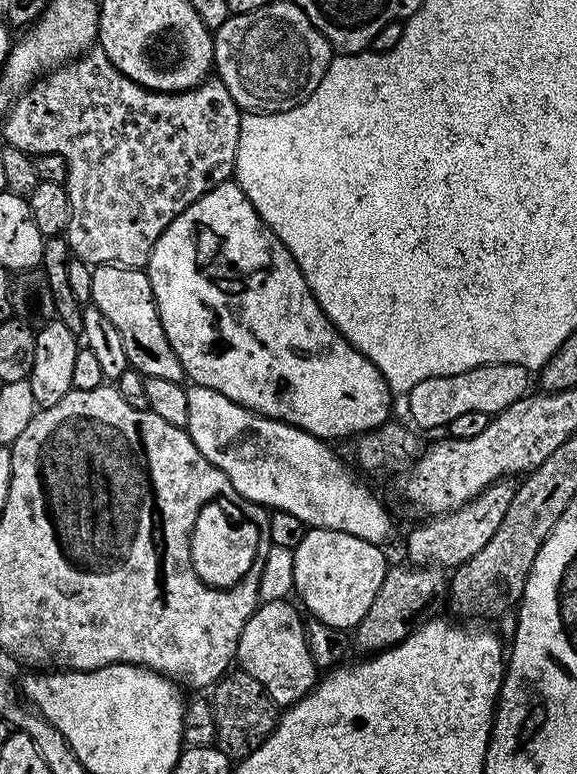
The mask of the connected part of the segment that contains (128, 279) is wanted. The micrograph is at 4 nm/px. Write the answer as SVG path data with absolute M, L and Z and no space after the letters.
M99 265L90 284L93 304L83 309L83 339L86 347L98 354L102 362L102 374L105 381L120 382L128 372L129 364L141 374L141 377L158 377L174 385L181 385L187 376L184 367L173 354L165 330L160 324L153 298L153 288L147 271L134 268L120 268L116 265Z

